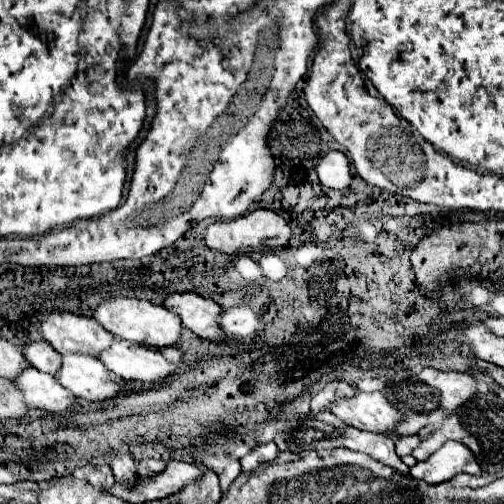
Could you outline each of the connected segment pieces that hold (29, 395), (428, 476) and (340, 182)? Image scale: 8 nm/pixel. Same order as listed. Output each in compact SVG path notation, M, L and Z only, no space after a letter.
M33 366L25 368L25 372L21 372L21 376L17 376L13 382L17 388L21 388L25 404L45 412L65 412L77 400L51 374L39 372Z
M445 442L433 456L429 456L429 460L411 466L411 476L421 478L429 484L445 482L459 472L479 476L483 470L477 464L473 452L469 452L469 448L457 442Z
M329 150L323 156L319 156L315 172L323 186L329 186L335 190L347 188L349 180L351 180L349 160L343 152L337 152L337 150Z

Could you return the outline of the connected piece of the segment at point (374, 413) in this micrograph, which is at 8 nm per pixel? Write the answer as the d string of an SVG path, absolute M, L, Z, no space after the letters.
M357 392L351 398L331 402L329 410L345 424L375 434L391 430L401 414L383 398L381 392Z

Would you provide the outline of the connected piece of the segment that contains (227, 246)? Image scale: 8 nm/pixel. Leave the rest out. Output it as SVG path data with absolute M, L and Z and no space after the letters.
M255 210L249 214L243 214L235 220L229 222L213 222L207 226L205 230L205 244L213 250L225 252L225 254L237 254L237 252L247 252L251 248L261 248L261 246L271 246L275 242L275 246L285 246L291 238L291 228L289 224L275 214L273 210Z

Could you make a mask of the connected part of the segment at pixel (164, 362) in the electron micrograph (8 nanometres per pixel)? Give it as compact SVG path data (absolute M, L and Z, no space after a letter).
M119 338L99 358L119 378L139 382L161 382L181 366L181 352L177 348L149 348Z

